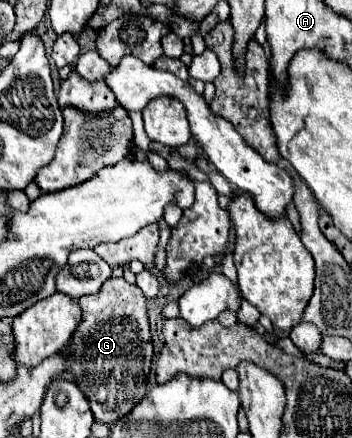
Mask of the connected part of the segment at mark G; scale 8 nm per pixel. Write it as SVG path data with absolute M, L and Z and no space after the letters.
M109 278L97 294L89 294L79 298L79 306L83 310L83 318L73 334L73 342L69 346L69 372L75 374L77 386L83 390L91 404L91 412L97 422L117 422L125 418L145 396L147 376L153 358L153 344L147 322L147 306L145 296L139 286L129 284L125 278Z

